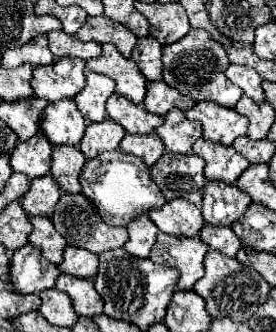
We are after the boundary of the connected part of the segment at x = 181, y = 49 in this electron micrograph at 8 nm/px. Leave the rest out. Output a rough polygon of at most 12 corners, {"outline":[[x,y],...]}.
{"outline":[[190,29],[162,53],[164,81],[196,101],[234,107],[242,89],[226,51]]}

